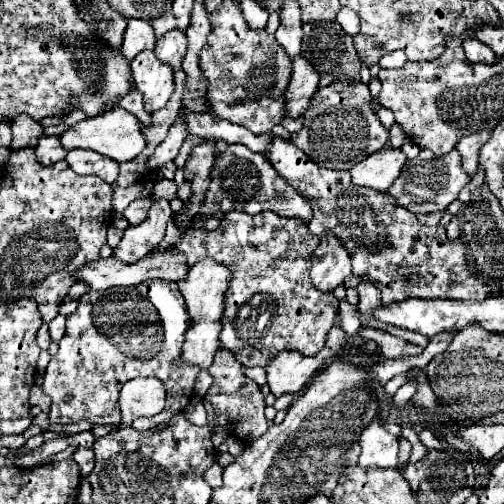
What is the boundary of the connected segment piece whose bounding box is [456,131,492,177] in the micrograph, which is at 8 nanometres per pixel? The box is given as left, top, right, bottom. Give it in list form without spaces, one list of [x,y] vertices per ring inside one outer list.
[[[492,131],[468,135],[468,137],[460,139],[460,143],[456,145],[456,149],[458,149],[460,155],[462,155],[462,167],[464,167],[464,171],[466,171],[470,177],[476,175],[476,171],[478,171],[478,151],[480,151],[480,147],[488,141],[490,133],[492,133]]]

